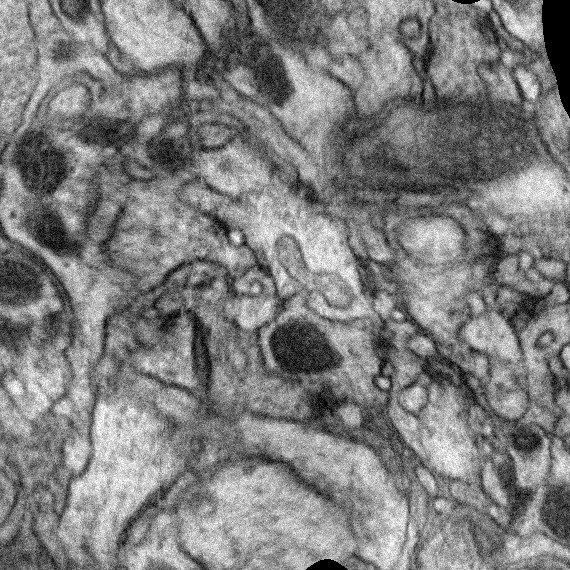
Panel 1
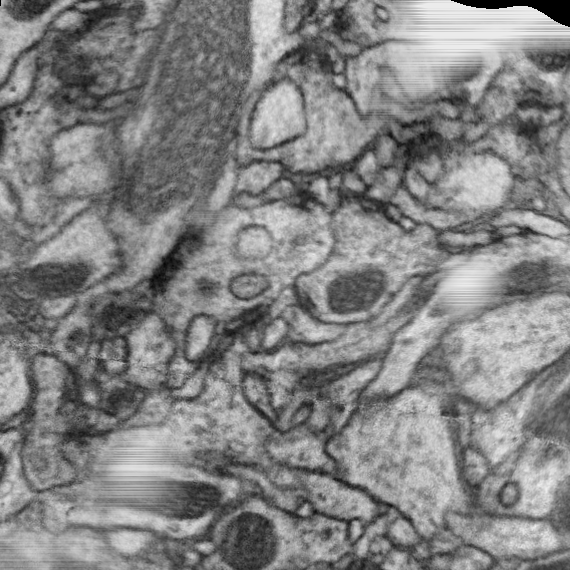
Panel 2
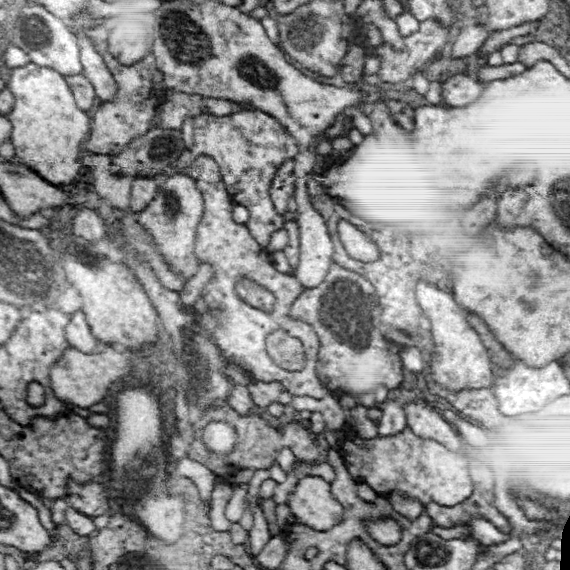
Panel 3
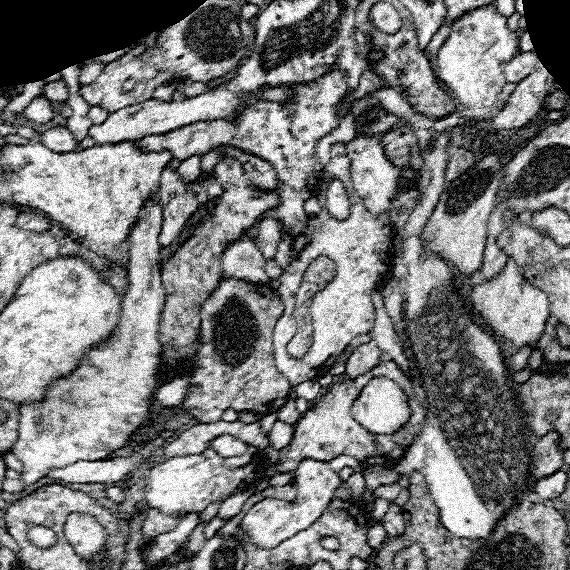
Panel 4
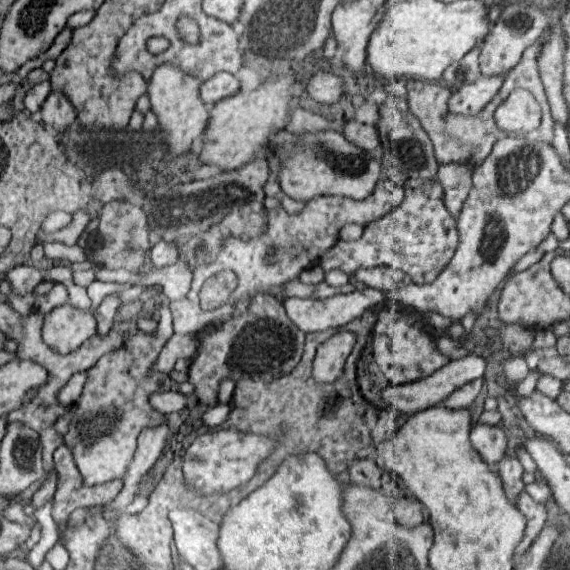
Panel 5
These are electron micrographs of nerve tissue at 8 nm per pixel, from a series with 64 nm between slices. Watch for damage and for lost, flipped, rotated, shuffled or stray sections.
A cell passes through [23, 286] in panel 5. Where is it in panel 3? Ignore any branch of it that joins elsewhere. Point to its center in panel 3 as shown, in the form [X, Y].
[259, 535]

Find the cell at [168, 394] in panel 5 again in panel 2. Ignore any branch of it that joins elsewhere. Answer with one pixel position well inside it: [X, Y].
[418, 187]

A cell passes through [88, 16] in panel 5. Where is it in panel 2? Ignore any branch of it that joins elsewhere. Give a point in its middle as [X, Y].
[71, 22]

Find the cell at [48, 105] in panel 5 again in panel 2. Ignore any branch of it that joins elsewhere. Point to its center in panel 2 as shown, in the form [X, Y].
[153, 7]

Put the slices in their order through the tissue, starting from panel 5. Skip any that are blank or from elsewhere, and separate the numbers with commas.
5, 3, 1, 4, 2

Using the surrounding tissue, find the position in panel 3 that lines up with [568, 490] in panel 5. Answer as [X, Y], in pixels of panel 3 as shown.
[508, 16]

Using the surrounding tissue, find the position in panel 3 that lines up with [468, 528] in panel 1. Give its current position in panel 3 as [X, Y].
[519, 490]

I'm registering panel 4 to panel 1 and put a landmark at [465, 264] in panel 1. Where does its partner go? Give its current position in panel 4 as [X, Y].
[369, 436]

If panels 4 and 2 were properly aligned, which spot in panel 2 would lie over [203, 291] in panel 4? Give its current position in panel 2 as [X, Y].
[358, 326]

